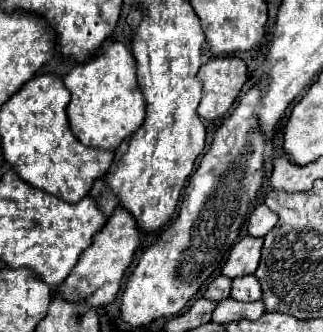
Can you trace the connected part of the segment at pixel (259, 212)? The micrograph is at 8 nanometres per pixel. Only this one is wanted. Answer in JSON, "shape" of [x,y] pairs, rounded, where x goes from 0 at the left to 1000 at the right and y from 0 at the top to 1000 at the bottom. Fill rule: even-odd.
{"shape":[[[799,617],[768,660],[768,708],[817,714],[854,678],[854,666],[861,654],[824,617]]]}

